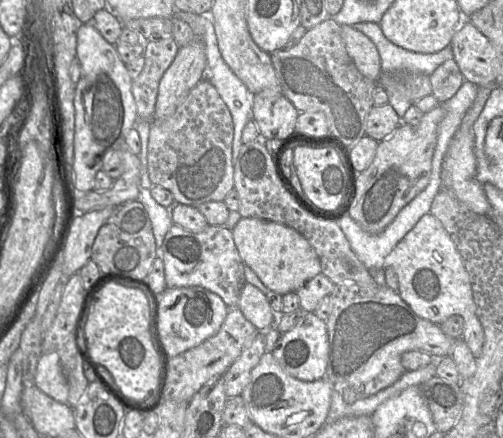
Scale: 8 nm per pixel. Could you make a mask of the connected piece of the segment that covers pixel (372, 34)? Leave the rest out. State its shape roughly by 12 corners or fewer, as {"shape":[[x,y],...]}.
{"shape":[[378,23],[352,27],[375,44],[382,72],[429,76],[453,58],[451,46],[430,54],[397,46]]}

